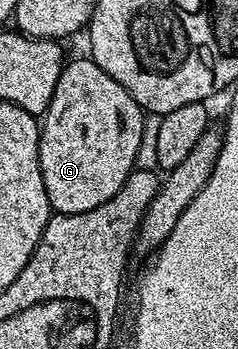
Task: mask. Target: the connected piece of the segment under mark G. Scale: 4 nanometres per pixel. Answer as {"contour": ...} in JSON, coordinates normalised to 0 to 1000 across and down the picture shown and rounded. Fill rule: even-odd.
{"contour":[[[290,169],[168,355],[168,484],[202,587],[256,619],[429,590],[571,481],[609,318],[508,241],[391,172]]]}

